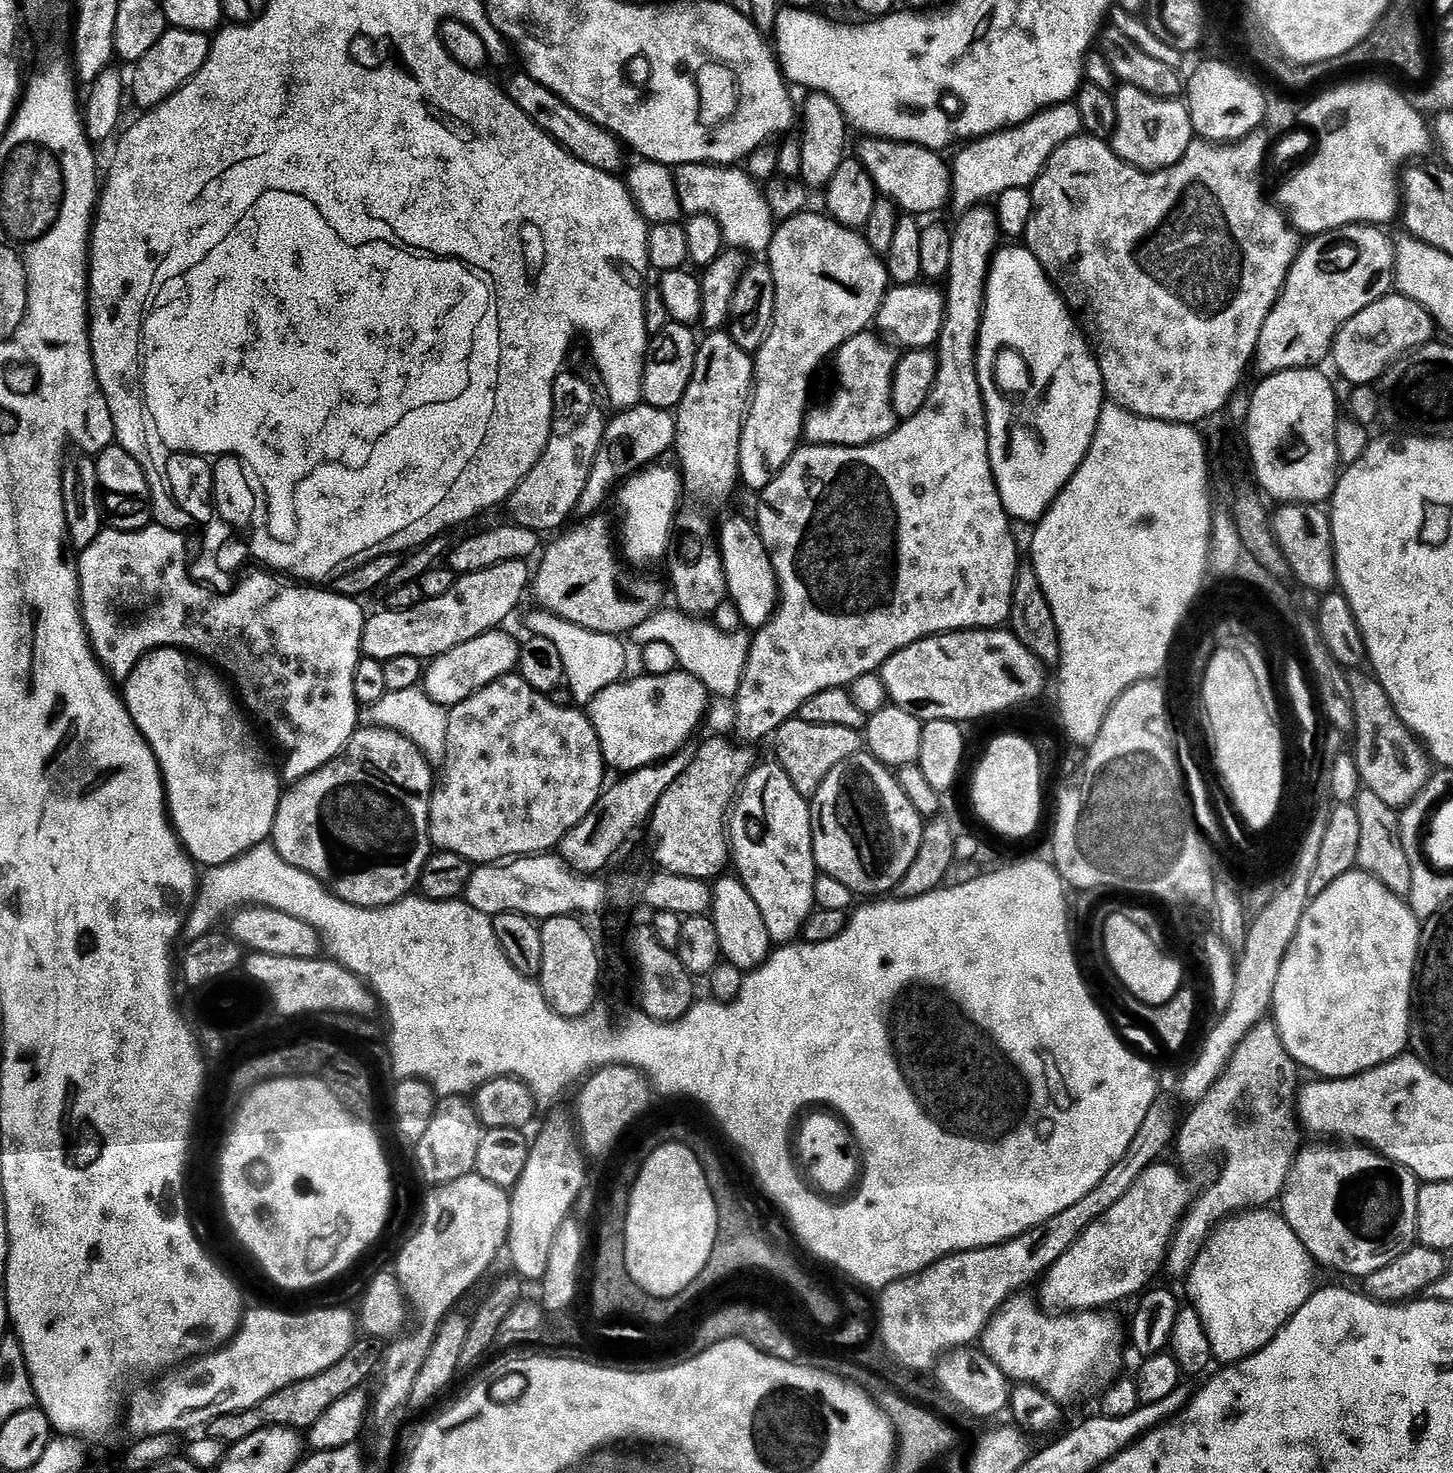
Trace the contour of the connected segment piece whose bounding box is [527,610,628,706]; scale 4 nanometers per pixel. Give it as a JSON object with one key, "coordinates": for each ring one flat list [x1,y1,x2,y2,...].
{"coordinates":[[532,610,528,616,528,632,533,636,550,638,558,654,562,654,562,666,566,688,572,691,577,705,591,705,592,699,604,688,621,683,625,679,624,671,628,668,628,652,624,649,620,636,602,634,594,630,586,630,574,622,566,622,554,614,543,610]]}

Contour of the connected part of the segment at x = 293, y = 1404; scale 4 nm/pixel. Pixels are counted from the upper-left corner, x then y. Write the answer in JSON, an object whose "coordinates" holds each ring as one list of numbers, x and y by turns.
{"coordinates":[[357,1339,352,1351,346,1353,334,1366,330,1366,330,1370,320,1372,297,1384,286,1386,270,1394,270,1398,266,1398,262,1403,255,1404,254,1407,244,1412,214,1418,206,1426,207,1439,217,1440,225,1446,231,1446,242,1442,242,1438,250,1438,250,1434,263,1428,294,1428,297,1430,312,1428,314,1422,318,1422,318,1418,322,1418,322,1414,326,1414,326,1410,330,1410,330,1406,338,1402,338,1398,363,1389,365,1387,363,1384,367,1380,369,1383,378,1363,378,1352,375,1352,367,1343,371,1344,367,1339]]}

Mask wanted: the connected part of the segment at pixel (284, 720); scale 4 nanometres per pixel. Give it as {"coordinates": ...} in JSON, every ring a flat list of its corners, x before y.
{"coordinates":[[153,522,148,527,140,528,136,532,101,531,100,537,90,547,83,549,79,556,79,611,83,617,84,630,88,635,88,642,99,661,100,667,113,681,123,682,127,680,138,661,147,652,154,651,155,648,179,648,209,665,215,666,225,677,232,676,233,681,231,680,231,683,234,685,235,695,238,697,239,703,246,709,247,715,253,721,256,719,276,739,277,746,285,752,284,772,282,768,282,776,285,781,295,782,314,774,322,766,329,764,335,756,341,755,347,749,350,738,355,734,360,724,360,713,362,711,361,705,356,703,356,695,354,694,354,674,358,662,362,658,364,621,366,619,366,612,360,609,361,601,359,599,351,596,339,596,334,590,323,592,320,589,323,587,320,586,301,586,296,582,279,584,275,580,275,578,277,579,275,575,264,570,253,571,256,572,253,576,246,577,236,589,233,590,232,588,227,594,211,593,203,583,196,583,192,580,183,564,180,540,177,540,172,529,163,528,158,522]]}

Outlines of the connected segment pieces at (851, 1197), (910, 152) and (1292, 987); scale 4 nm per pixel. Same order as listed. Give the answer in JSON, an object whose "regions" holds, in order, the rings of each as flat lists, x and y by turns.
{"regions":[[[824,1102,822,1110,793,1112,786,1126,783,1145,790,1154,790,1175,800,1189,812,1196,812,1200,824,1203,826,1208,839,1210,858,1198,870,1149,864,1147,856,1124,839,1105]],[[868,136,854,148,855,159,867,170,877,193,896,205,901,213,925,218,931,212,947,205,952,192,952,175,949,165,939,151,923,148,917,144,902,144,898,140,881,140]],[[1353,870,1342,874,1338,882,1326,886,1322,894,1311,897,1308,909,1302,914,1302,922,1298,922,1298,934,1294,934,1294,942,1290,942,1290,950,1286,950,1286,958,1282,962,1282,970,1278,970,1278,982,1274,986,1271,1015,1286,1050,1301,1069,1309,1068,1320,1078,1345,1080,1348,1076,1357,1076,1372,1068,1385,1064,1396,1057,1405,1055,1409,1047,1408,1029,1412,1027,1412,985,1416,978,1416,955,1420,945,1422,924,1417,920,1412,909,1401,897,1395,896,1382,882,1378,882,1370,874]]]}

